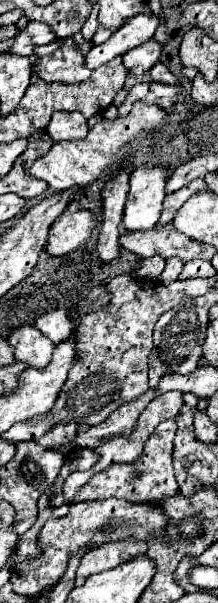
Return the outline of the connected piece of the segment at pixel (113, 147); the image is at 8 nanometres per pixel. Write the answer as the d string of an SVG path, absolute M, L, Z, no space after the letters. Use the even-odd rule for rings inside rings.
M137 104L137 106L133 106L133 110L127 116L117 116L115 120L99 120L89 130L85 140L55 142L45 156L41 156L33 162L29 172L35 178L47 182L57 192L69 190L73 186L85 188L99 178L99 174L109 166L111 158L121 150L121 146L133 144L133 142L141 140L143 136L149 138L149 132L153 132L165 118L167 118L167 114L163 108L153 106L153 104Z

